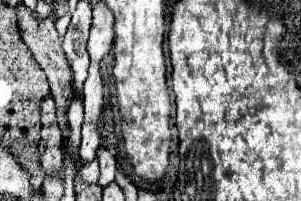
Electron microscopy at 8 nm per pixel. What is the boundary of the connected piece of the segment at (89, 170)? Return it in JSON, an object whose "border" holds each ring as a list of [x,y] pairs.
{"border":[[[93,161],[91,165],[81,167],[81,179],[85,183],[97,183],[97,179],[99,179],[99,163]]]}

